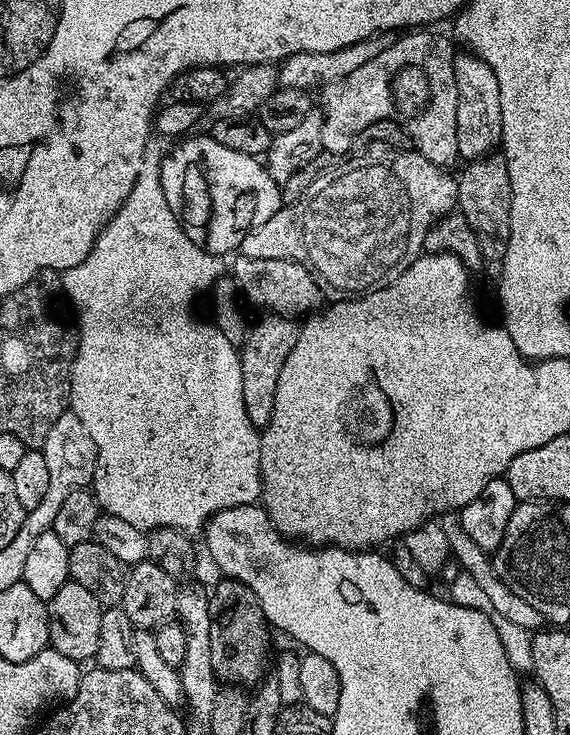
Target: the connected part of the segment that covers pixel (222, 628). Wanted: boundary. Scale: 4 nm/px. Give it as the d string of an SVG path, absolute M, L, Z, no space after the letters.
M224 578L221 581L216 589L211 589L208 597L210 666L225 685L255 686L265 679L264 667L268 664L268 647L272 644L273 633L254 590L237 580Z

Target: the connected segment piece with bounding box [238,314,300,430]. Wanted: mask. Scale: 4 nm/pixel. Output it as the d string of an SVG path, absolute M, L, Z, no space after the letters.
M264 314L256 325L247 329L244 343L239 345L240 365L242 366L242 402L246 402L246 414L257 430L270 422L274 410L274 390L278 386L278 374L282 374L282 362L298 342L300 324L295 319L275 314Z

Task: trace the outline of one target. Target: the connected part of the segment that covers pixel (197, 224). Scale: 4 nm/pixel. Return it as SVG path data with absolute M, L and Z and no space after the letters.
M211 134L196 135L189 135L173 143L176 145L173 148L169 147L161 159L162 194L166 194L170 210L174 210L178 222L191 240L212 255L223 257L224 252L235 253L240 247L242 238L246 238L246 234L253 228L262 226L262 222L274 218L274 214L282 206L282 199L280 200L282 188L274 182L274 178L270 178L267 167L257 157L238 154L238 150L230 150L222 146L222 142L218 142Z

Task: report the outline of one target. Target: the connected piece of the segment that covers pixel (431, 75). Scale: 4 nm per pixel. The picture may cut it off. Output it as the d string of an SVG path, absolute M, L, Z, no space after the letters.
M412 30L401 35L378 58L370 58L347 80L338 84L329 84L323 89L324 105L322 111L322 146L324 152L353 151L352 143L359 132L367 130L371 124L383 125L386 120L394 120L404 129L407 139L413 140L415 151L423 152L426 159L434 162L439 168L447 169L448 164L460 160L458 154L458 82L454 82L456 56L452 52L453 41L447 35L435 36L432 30Z

